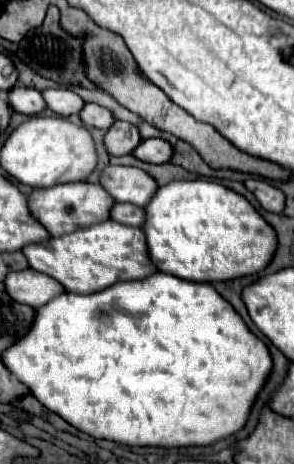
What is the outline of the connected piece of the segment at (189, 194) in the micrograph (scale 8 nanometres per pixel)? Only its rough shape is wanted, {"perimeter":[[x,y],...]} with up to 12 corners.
{"perimeter":[[213,181],[159,185],[153,265],[187,281],[253,275],[275,231]]}

